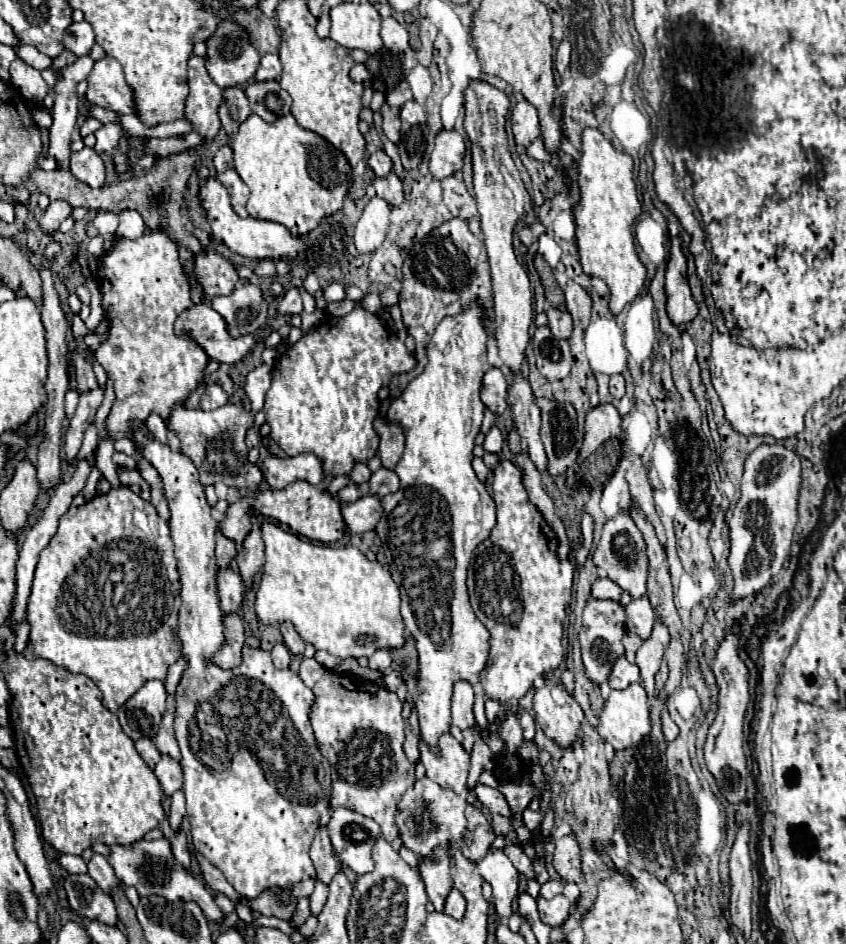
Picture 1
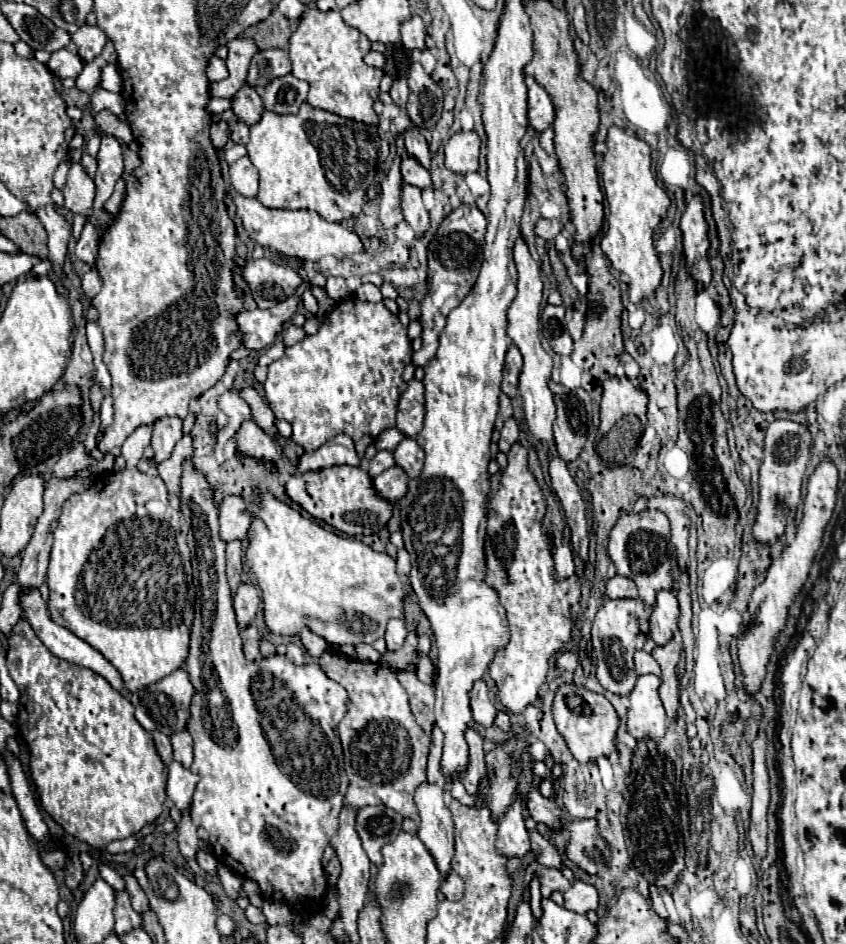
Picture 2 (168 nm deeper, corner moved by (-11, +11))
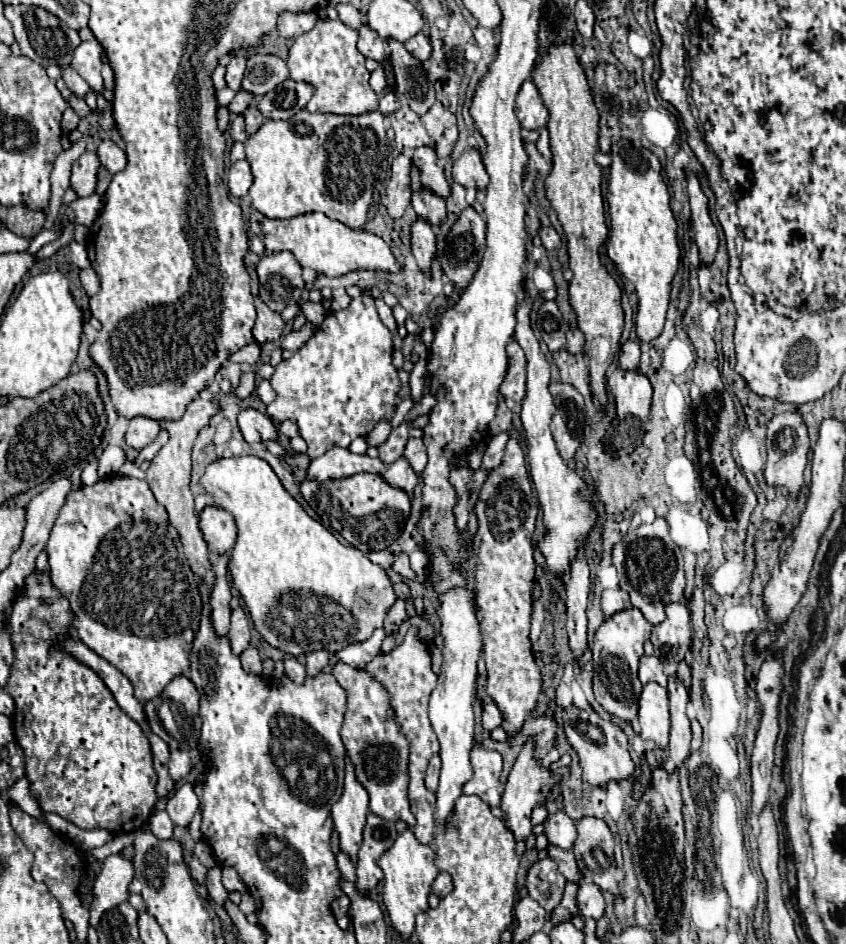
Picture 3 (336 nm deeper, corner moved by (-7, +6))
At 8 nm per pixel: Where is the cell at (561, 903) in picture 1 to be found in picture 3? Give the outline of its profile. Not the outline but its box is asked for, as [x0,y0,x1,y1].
[575,883,605,919]

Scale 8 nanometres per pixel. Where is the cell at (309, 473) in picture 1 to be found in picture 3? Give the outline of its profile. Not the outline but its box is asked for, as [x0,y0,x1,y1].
[307,447,387,481]

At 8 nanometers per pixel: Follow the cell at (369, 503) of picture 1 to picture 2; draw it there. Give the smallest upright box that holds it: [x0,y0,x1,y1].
[373,466,409,502]

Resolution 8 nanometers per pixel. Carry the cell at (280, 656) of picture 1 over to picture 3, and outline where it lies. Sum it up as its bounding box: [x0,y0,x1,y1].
[285,657,305,683]

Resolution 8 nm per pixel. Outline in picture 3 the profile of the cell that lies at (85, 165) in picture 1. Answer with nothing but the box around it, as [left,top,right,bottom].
[97,139,127,173]

